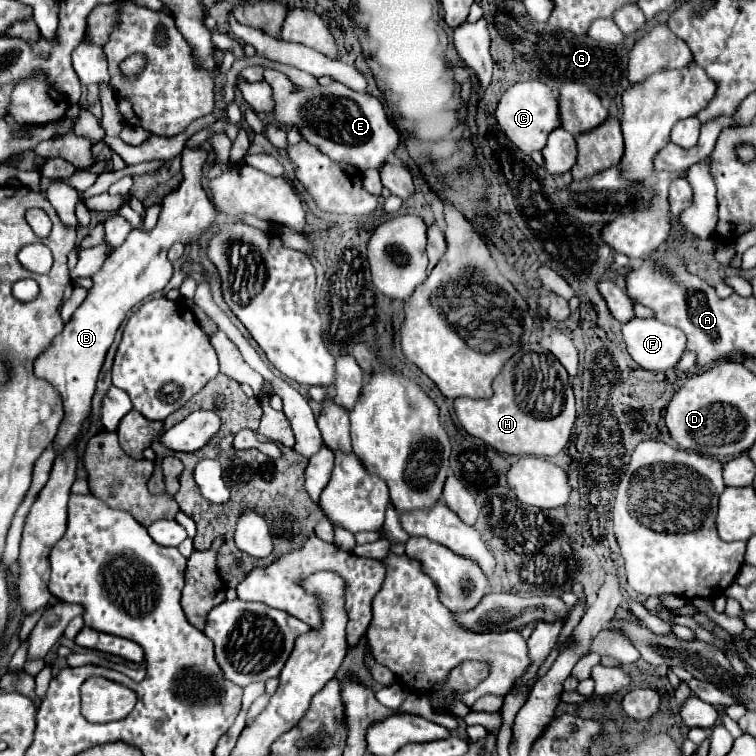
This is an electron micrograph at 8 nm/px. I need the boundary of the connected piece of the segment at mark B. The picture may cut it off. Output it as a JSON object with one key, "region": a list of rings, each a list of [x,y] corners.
{"region":[[[185,146],[181,152],[181,164],[183,164],[183,182],[181,186],[169,194],[163,200],[163,210],[157,226],[151,232],[143,230],[131,230],[127,240],[105,260],[101,270],[91,276],[93,288],[89,290],[83,304],[75,310],[73,318],[65,324],[63,332],[51,342],[49,350],[41,354],[35,362],[35,374],[39,378],[49,380],[63,396],[65,406],[65,418],[59,426],[59,432],[55,436],[57,452],[61,454],[69,442],[79,434],[81,422],[85,420],[91,398],[95,394],[95,384],[101,372],[101,366],[105,362],[105,354],[109,346],[113,344],[115,332],[125,320],[127,312],[141,300],[145,300],[149,294],[163,290],[172,277],[174,268],[167,262],[167,252],[173,242],[191,244],[193,238],[201,236],[209,226],[215,222],[215,208],[211,200],[207,198],[207,192],[203,188],[205,180],[205,168],[199,170],[205,158],[209,158],[211,148],[203,146]]]}

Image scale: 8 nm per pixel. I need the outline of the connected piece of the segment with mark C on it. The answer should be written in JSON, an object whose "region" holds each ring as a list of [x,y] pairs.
{"region":[[[529,80],[529,82],[519,82],[513,84],[501,98],[497,106],[497,122],[507,134],[507,138],[519,148],[525,150],[525,154],[537,152],[545,148],[545,142],[549,134],[561,126],[559,110],[557,110],[557,94],[549,86],[541,84],[539,80]]]}

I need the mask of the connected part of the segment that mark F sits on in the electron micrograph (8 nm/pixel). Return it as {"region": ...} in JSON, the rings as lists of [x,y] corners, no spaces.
{"region":[[[633,318],[623,324],[623,338],[631,358],[645,370],[675,368],[685,352],[685,334],[655,318]]]}

